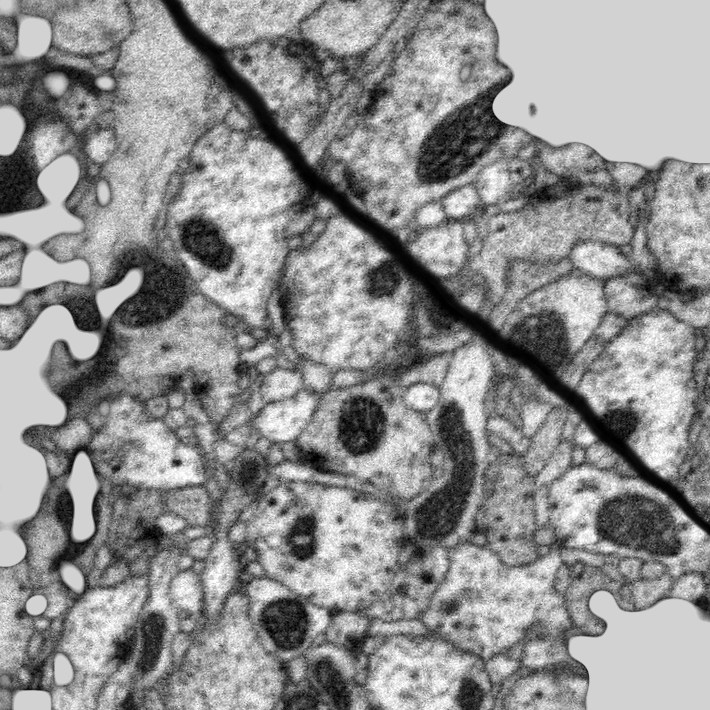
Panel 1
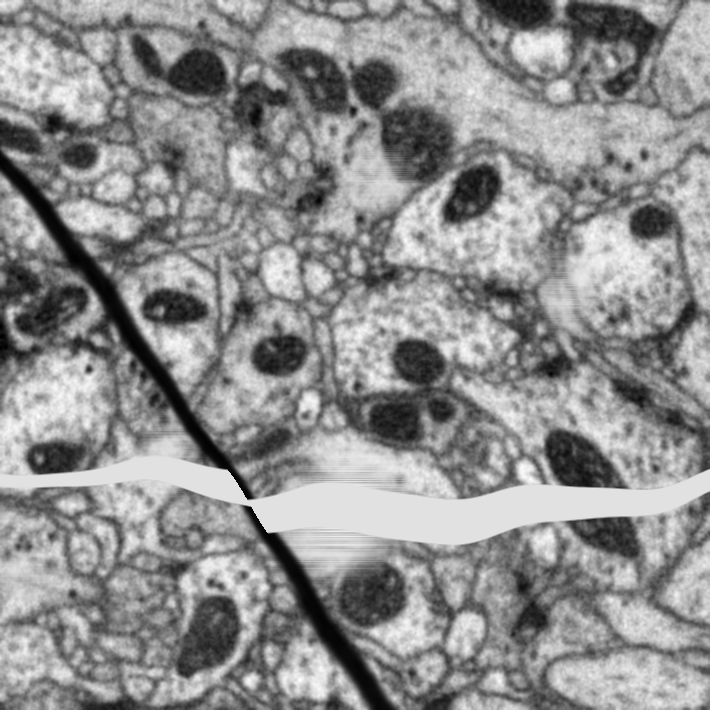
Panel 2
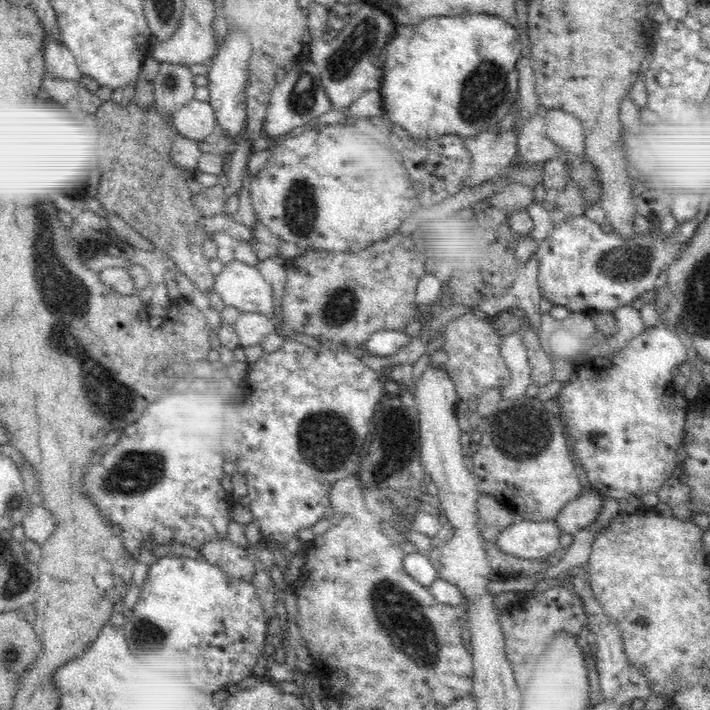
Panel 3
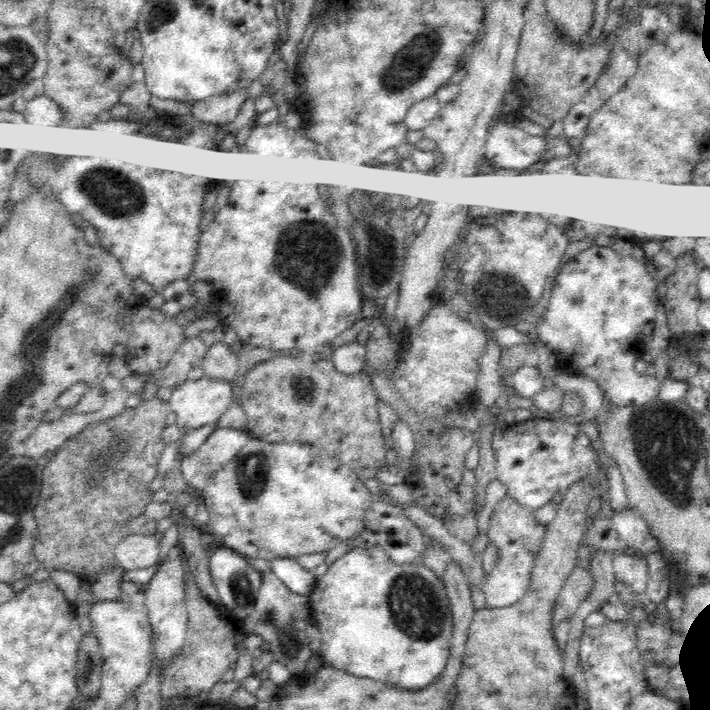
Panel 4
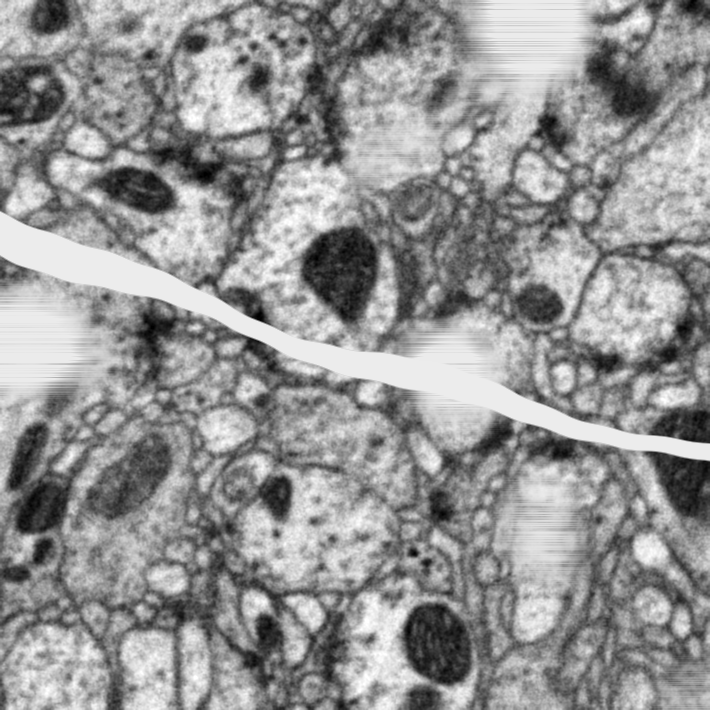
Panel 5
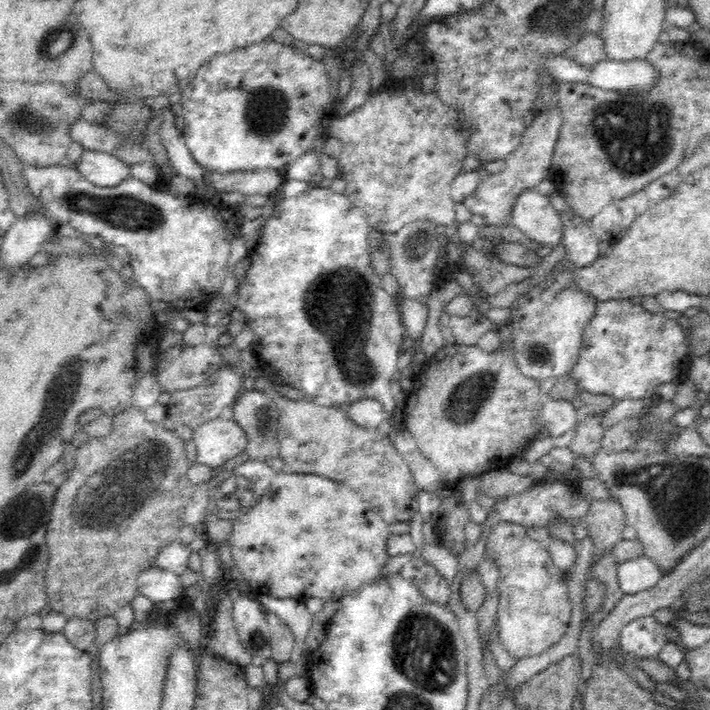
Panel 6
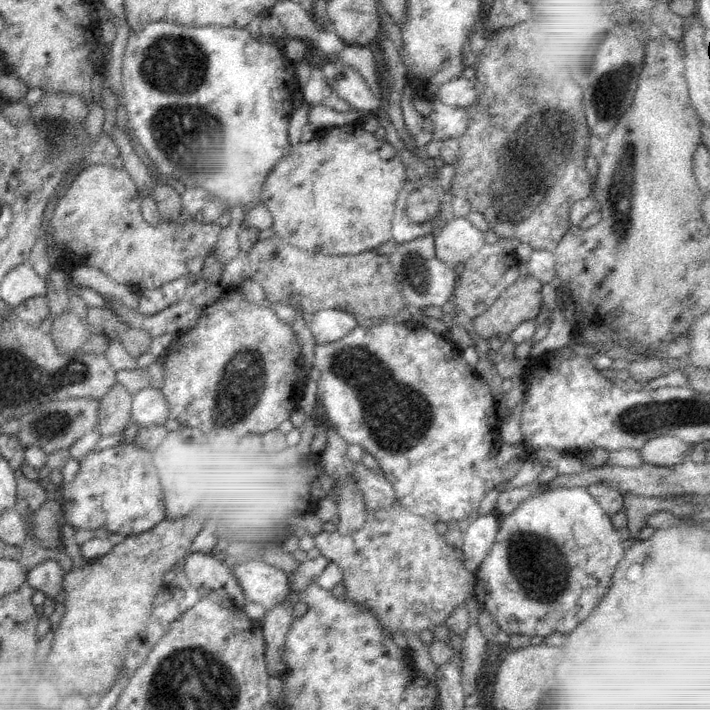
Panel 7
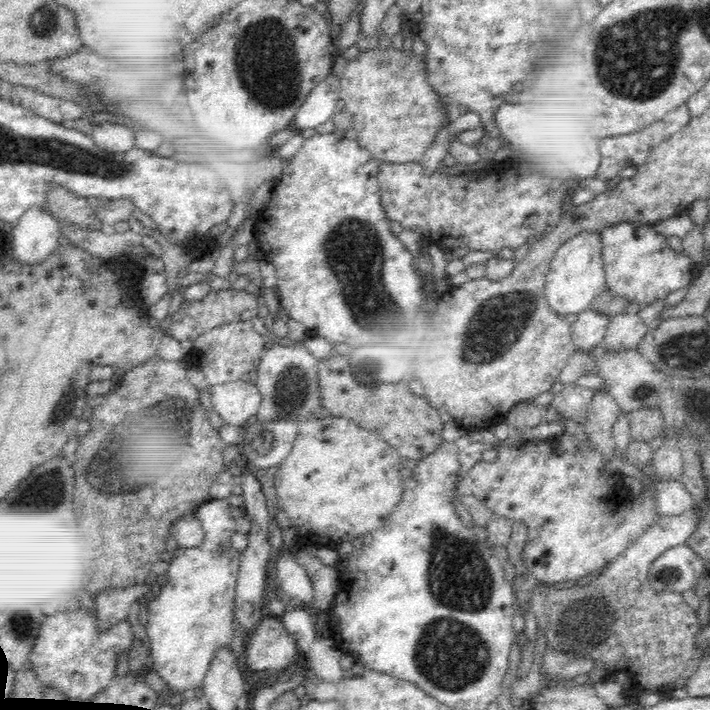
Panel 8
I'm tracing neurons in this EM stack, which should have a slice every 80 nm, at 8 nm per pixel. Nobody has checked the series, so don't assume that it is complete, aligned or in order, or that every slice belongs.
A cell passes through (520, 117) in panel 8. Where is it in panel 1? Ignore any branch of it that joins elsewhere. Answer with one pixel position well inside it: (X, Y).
(600, 260)

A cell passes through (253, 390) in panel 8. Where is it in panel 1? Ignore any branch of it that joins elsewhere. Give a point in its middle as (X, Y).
(282, 422)

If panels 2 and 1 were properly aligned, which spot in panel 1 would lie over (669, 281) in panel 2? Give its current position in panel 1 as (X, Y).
(263, 66)

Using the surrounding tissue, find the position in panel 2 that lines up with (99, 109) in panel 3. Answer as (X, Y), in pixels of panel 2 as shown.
(128, 86)

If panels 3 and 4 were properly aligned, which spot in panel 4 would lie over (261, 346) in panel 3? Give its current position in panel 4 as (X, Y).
(230, 338)

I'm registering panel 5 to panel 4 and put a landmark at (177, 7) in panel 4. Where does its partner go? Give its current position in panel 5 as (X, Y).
(210, 36)

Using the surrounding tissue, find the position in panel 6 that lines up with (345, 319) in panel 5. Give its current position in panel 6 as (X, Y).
(342, 356)

